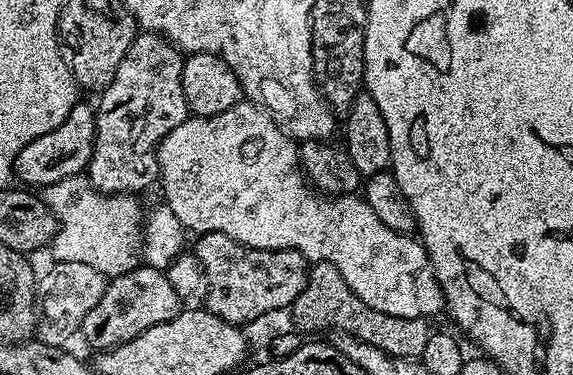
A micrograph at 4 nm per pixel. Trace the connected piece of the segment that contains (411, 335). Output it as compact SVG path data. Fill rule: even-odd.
M315 262L308 269L308 281L292 303L290 315L301 333L324 332L327 328L348 332L370 346L378 346L378 350L386 350L386 354L398 358L423 357L426 342L430 335L429 321L424 318L394 318L390 314L382 314L382 310L374 310L346 286L346 278L338 274L338 269L330 262Z

